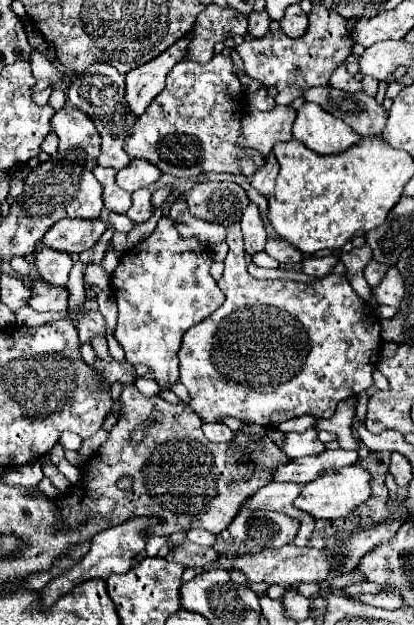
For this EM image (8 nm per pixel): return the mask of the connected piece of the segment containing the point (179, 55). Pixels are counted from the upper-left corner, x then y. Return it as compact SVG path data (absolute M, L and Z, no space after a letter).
M187 37L179 39L175 45L171 45L171 49L163 51L159 57L137 69L131 69L125 75L125 89L127 89L125 97L131 113L139 117L143 109L159 95L159 91L165 87L165 77L169 69L175 63L183 61L183 55L187 53L187 43L189 43Z

